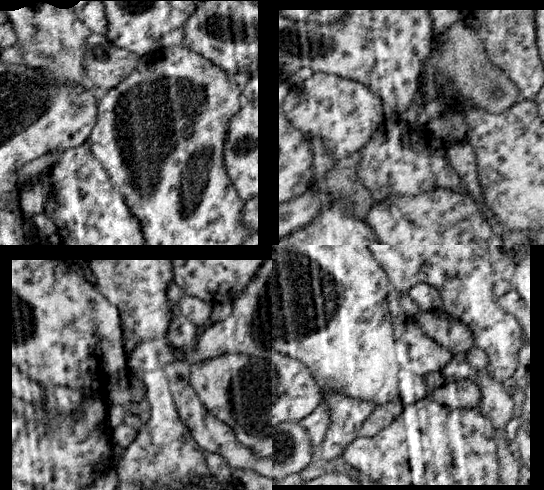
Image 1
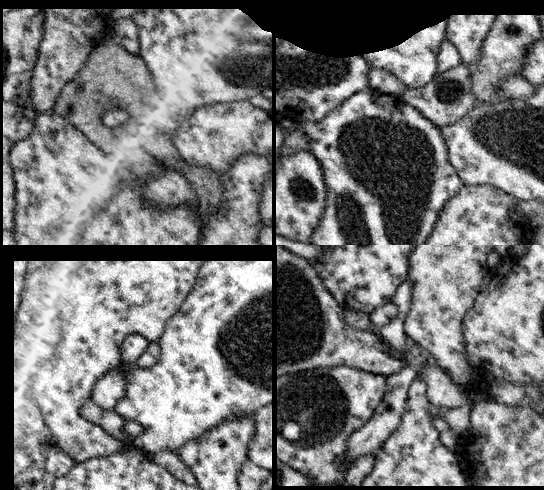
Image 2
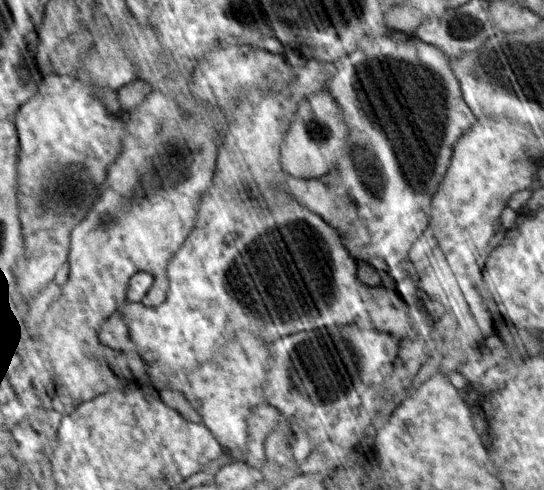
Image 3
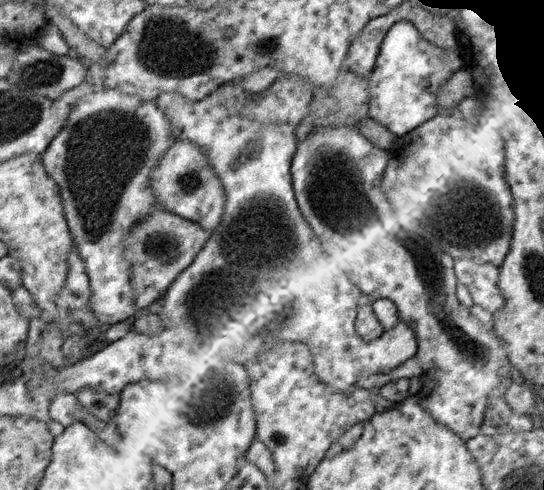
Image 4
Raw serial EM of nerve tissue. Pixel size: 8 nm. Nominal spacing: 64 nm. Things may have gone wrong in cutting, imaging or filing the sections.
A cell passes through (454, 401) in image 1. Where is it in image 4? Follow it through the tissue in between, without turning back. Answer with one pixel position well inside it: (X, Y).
(335, 175)

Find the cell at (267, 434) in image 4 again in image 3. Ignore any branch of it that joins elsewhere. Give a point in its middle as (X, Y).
(227, 392)

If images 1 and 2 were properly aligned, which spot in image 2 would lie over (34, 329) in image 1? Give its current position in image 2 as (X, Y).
(542, 334)

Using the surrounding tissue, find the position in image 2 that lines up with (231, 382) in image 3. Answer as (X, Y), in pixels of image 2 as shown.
(224, 444)

